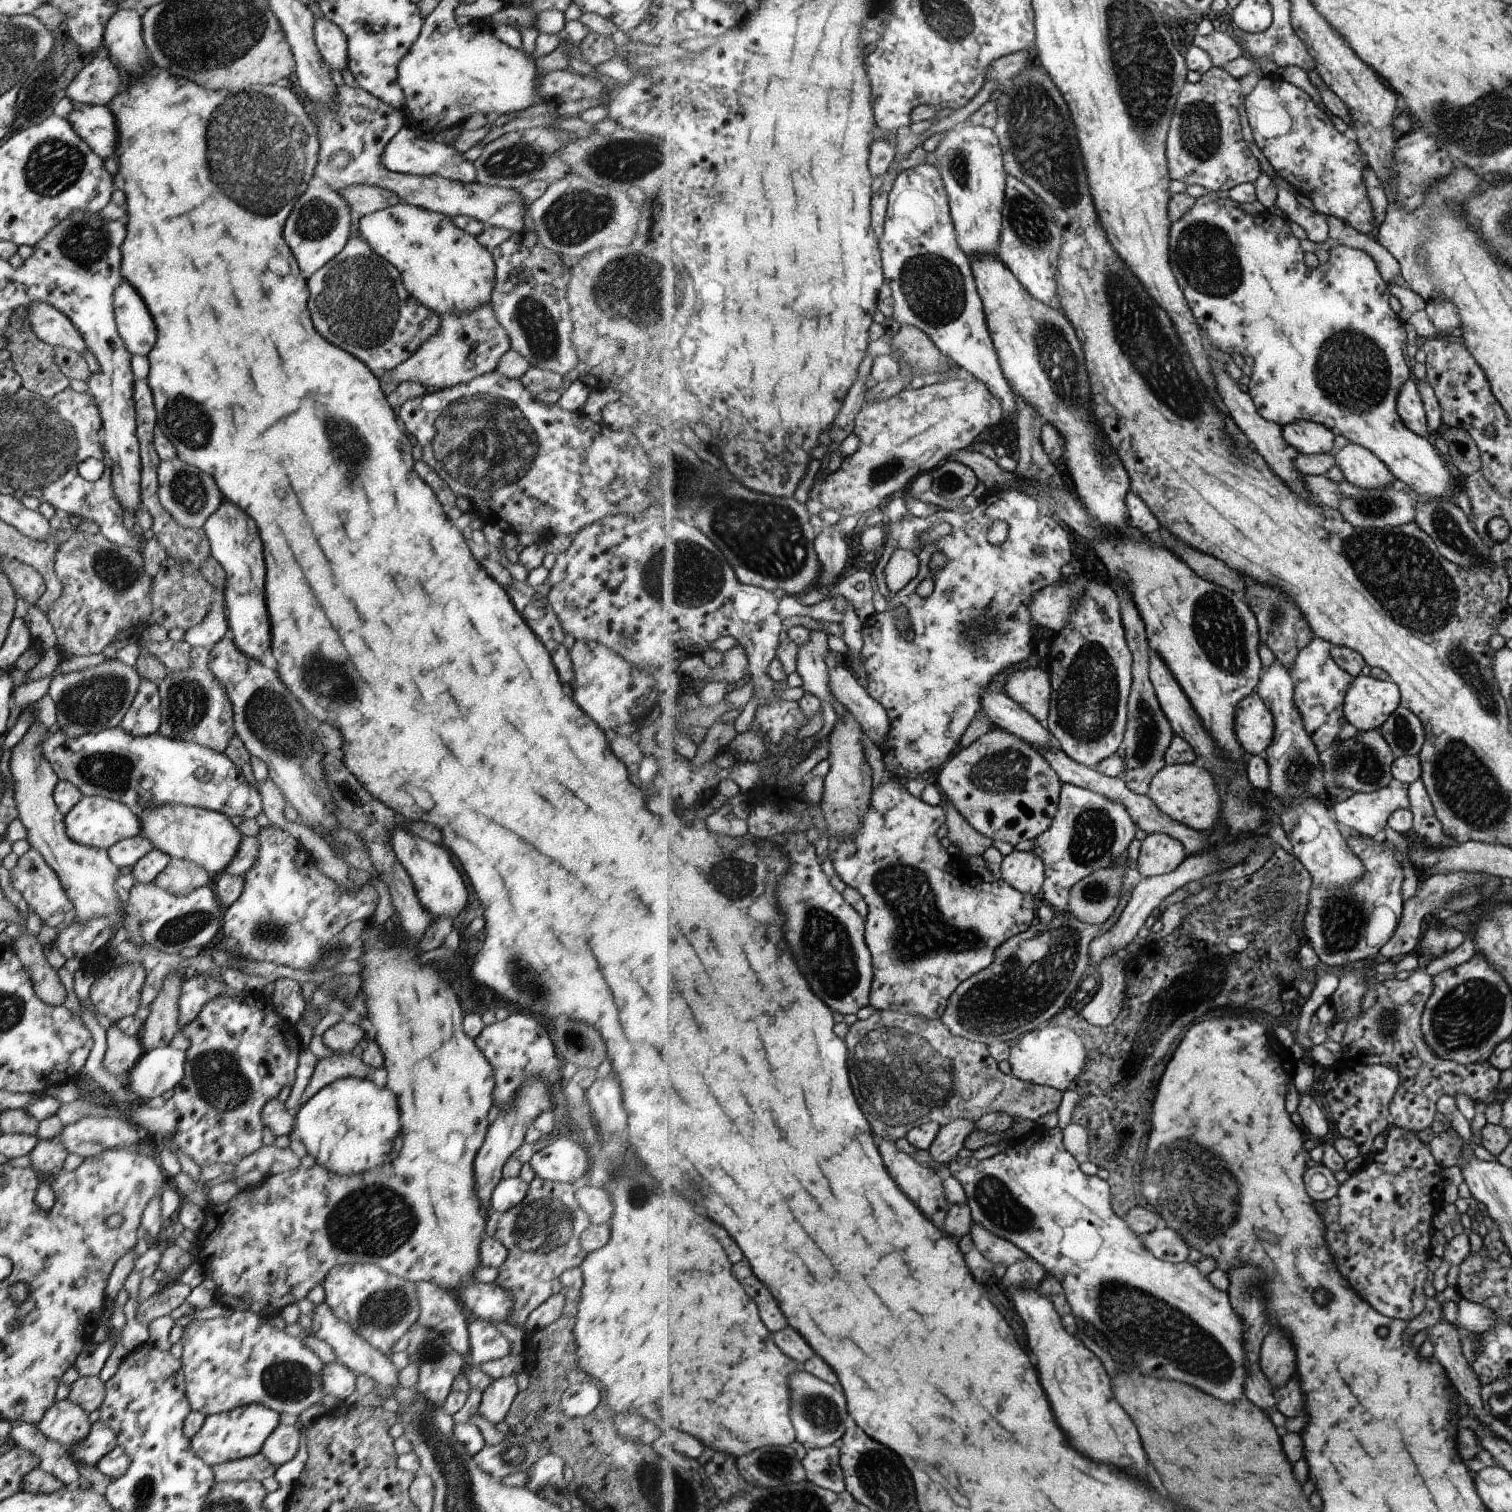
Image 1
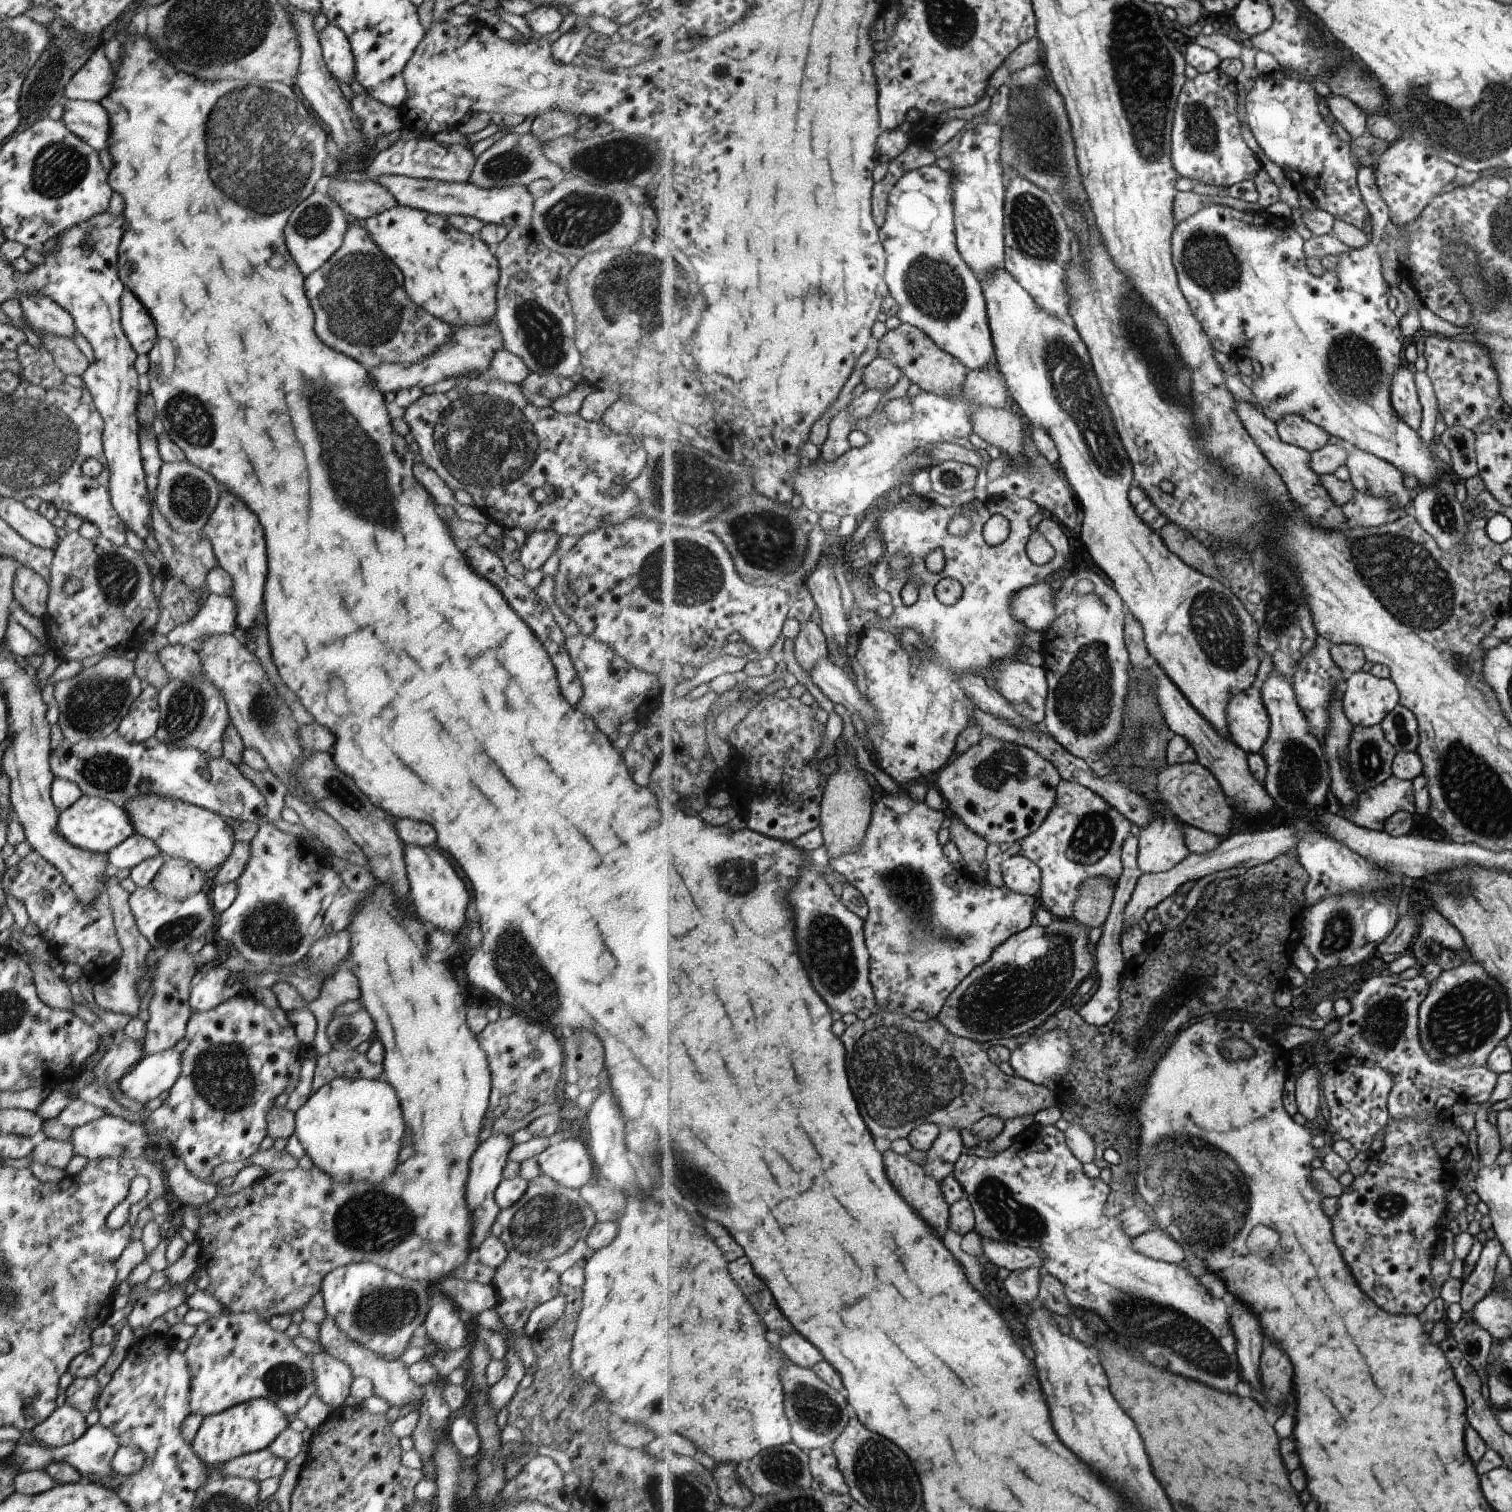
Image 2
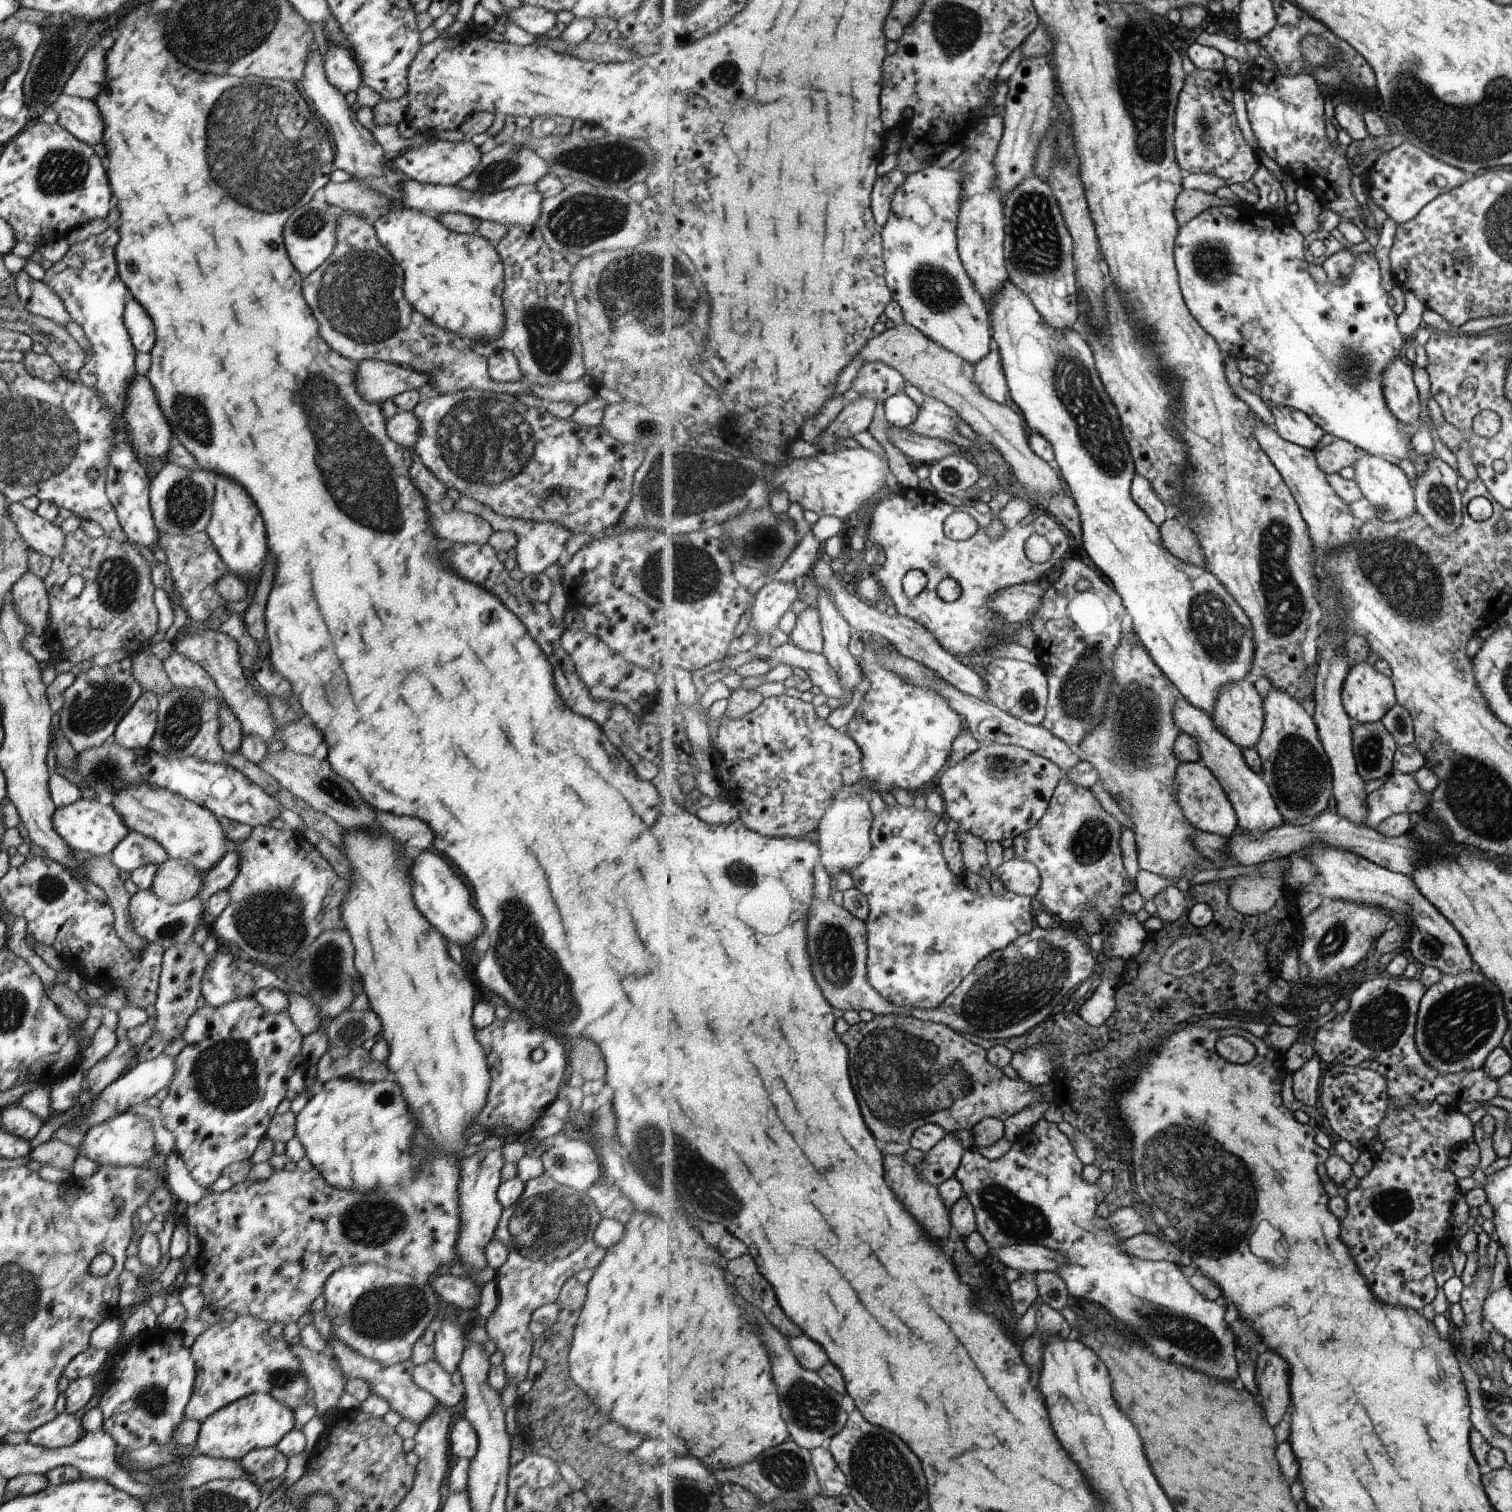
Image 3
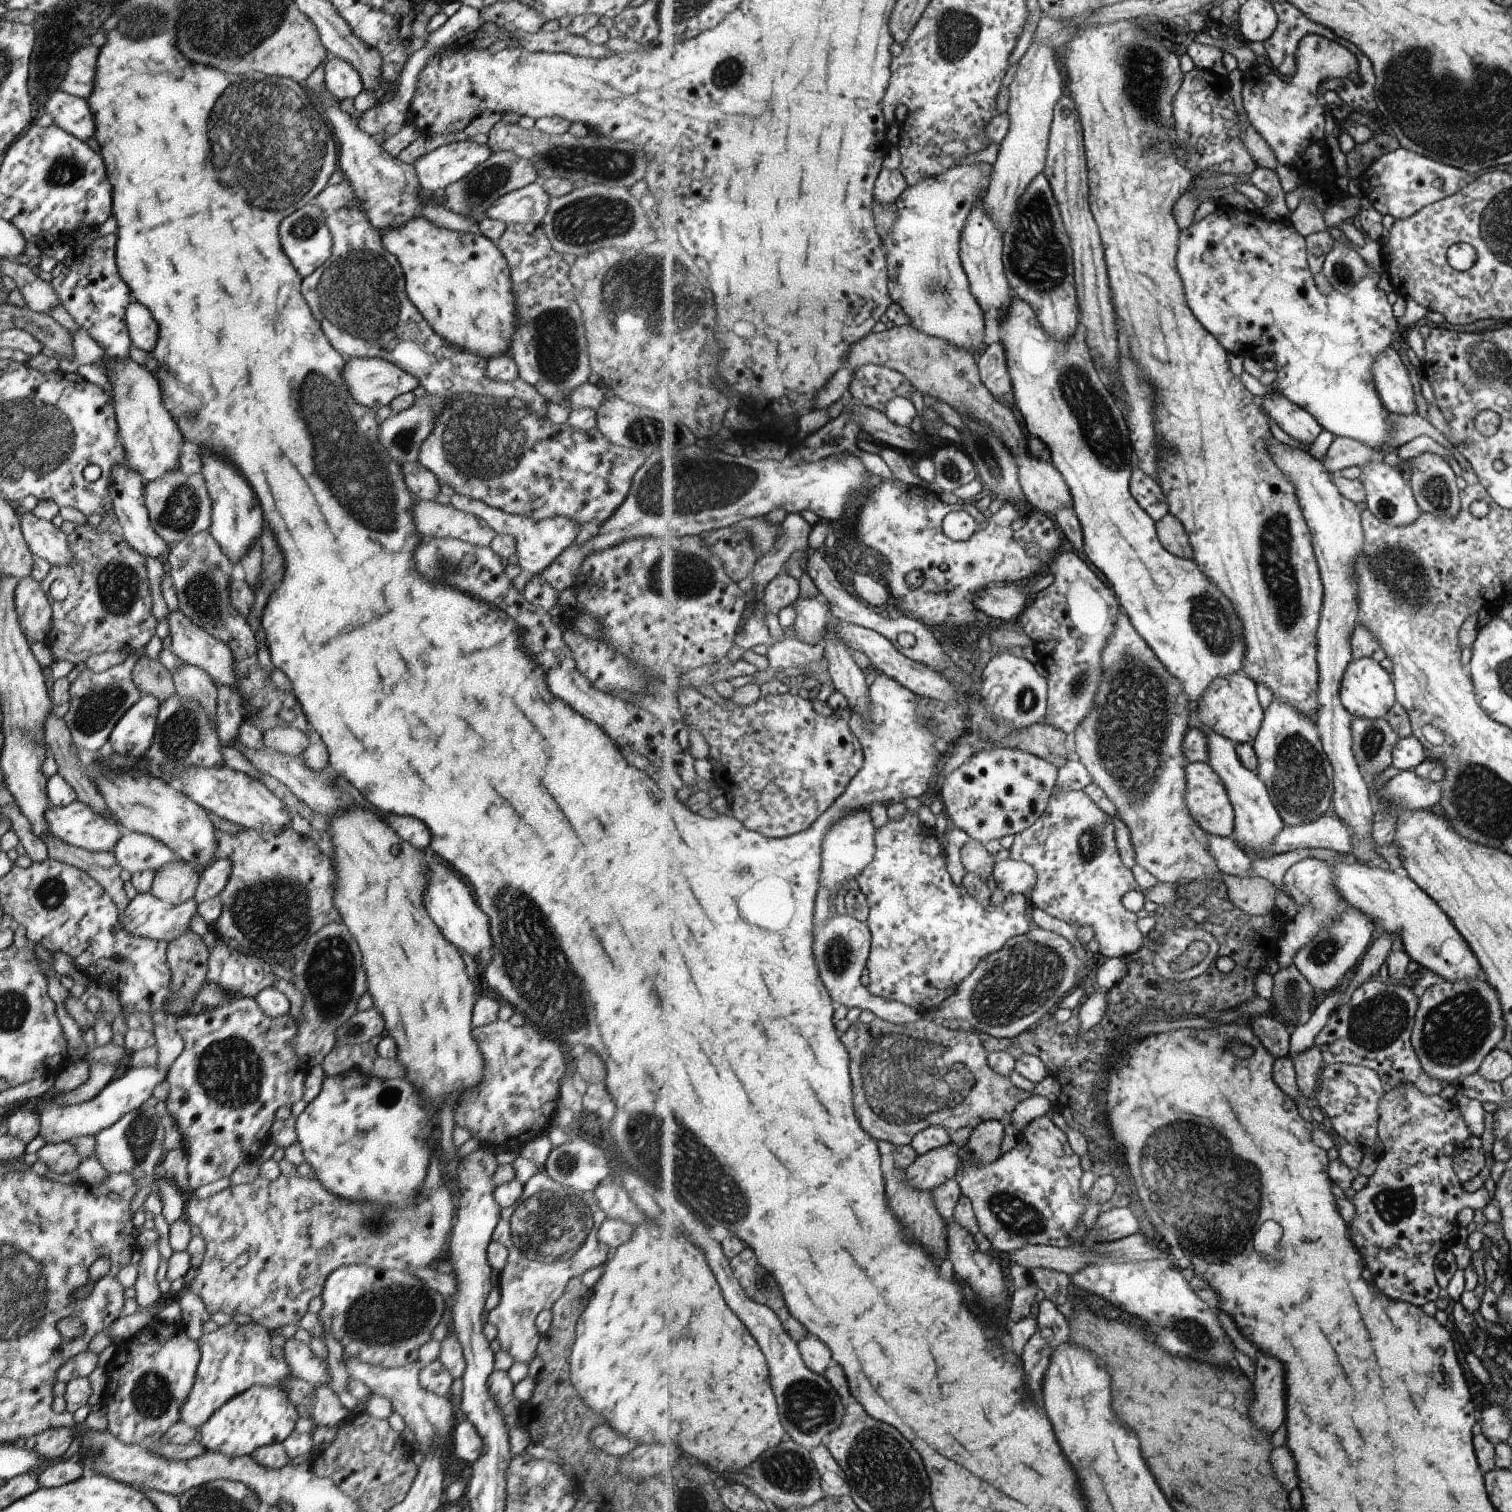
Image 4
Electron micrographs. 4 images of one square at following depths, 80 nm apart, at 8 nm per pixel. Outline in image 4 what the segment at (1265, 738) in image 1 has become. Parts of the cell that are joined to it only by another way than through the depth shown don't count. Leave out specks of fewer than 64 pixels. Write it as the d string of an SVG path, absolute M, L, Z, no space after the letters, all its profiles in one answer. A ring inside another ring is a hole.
M1241 672L1215 679L1209 691L1195 706L1200 720L1211 731L1231 739L1235 744L1253 743L1266 715L1257 698L1257 683Z

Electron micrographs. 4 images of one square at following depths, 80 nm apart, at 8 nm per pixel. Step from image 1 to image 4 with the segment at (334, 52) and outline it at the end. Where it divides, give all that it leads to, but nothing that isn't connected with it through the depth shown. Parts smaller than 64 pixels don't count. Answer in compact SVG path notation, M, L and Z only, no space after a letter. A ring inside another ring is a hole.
M327 58L324 65L325 89L338 101L355 98L362 88L357 71L344 60Z

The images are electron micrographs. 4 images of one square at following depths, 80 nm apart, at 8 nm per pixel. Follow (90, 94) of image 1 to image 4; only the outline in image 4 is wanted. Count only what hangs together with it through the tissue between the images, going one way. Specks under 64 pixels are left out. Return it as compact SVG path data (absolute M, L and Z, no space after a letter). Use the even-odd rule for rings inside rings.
M91 44L79 48L68 58L59 89L68 95L86 99L92 91L97 48Z

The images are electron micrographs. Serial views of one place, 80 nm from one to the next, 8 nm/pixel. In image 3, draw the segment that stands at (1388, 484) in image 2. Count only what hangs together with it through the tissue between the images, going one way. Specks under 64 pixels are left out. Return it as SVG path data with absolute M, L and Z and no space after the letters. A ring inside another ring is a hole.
M1367 453L1354 464L1353 468L1355 480L1367 500L1378 510L1379 519L1386 520L1388 523L1397 523L1417 513L1414 482L1407 478L1407 474L1399 466L1391 464L1383 456Z

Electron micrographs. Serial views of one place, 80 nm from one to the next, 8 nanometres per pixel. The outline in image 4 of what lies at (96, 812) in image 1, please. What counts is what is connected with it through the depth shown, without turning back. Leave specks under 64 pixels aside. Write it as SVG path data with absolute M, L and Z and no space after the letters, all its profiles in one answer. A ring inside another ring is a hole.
M75 800L64 807L51 807L44 812L44 819L47 823L48 832L62 840L65 844L95 851L111 851L124 831L115 822L112 814L101 816L93 812L87 805Z

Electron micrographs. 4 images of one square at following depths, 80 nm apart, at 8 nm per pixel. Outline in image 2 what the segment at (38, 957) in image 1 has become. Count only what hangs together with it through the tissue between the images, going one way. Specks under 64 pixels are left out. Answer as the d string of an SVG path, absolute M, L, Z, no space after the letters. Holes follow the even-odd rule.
M32 954L29 955L28 967L33 973L37 996L52 1009L73 1010L73 1000L69 995L69 987L60 977L53 976L49 965L43 964Z

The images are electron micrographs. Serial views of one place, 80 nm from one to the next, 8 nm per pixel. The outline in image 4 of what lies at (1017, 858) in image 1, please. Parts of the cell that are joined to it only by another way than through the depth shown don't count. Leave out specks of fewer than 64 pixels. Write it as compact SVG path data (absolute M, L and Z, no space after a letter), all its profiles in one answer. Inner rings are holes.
M1011 858L996 863L993 878L1006 896L1030 894L1038 881L1036 870L1030 864Z

